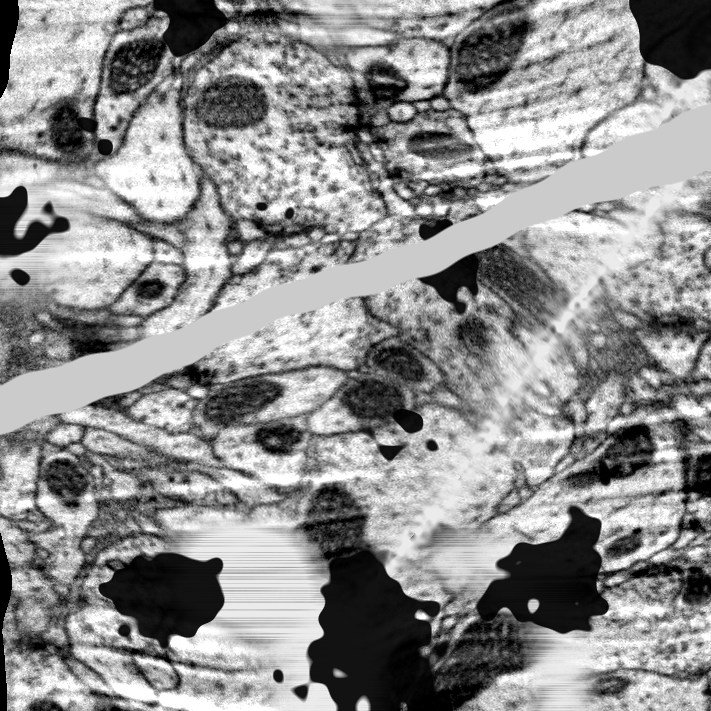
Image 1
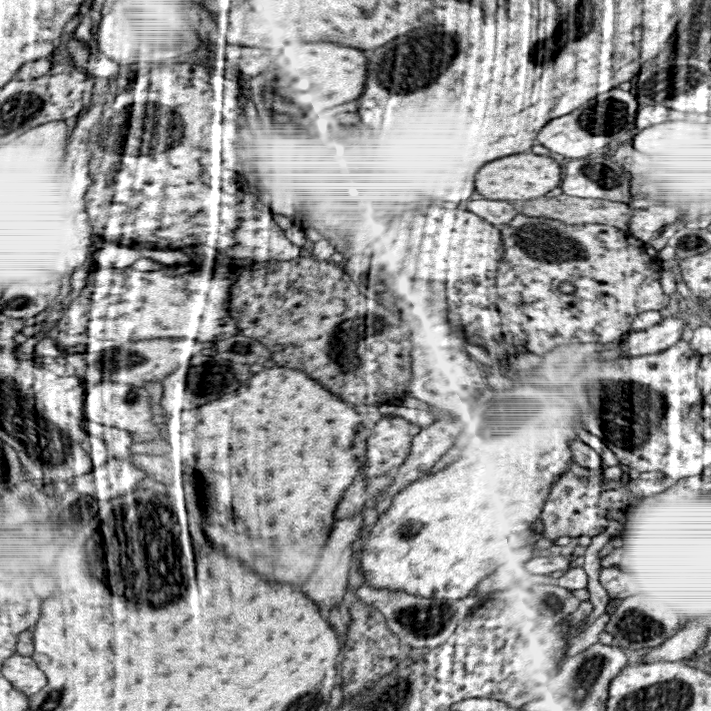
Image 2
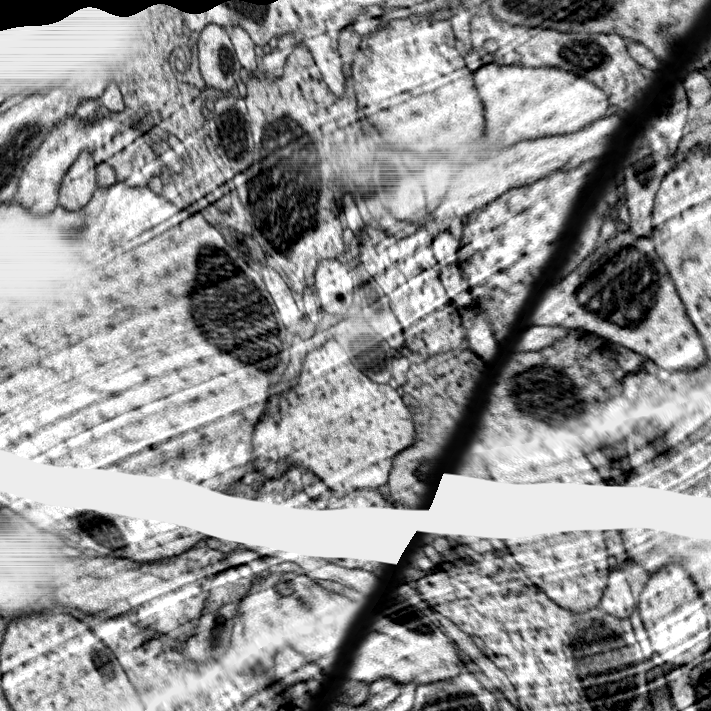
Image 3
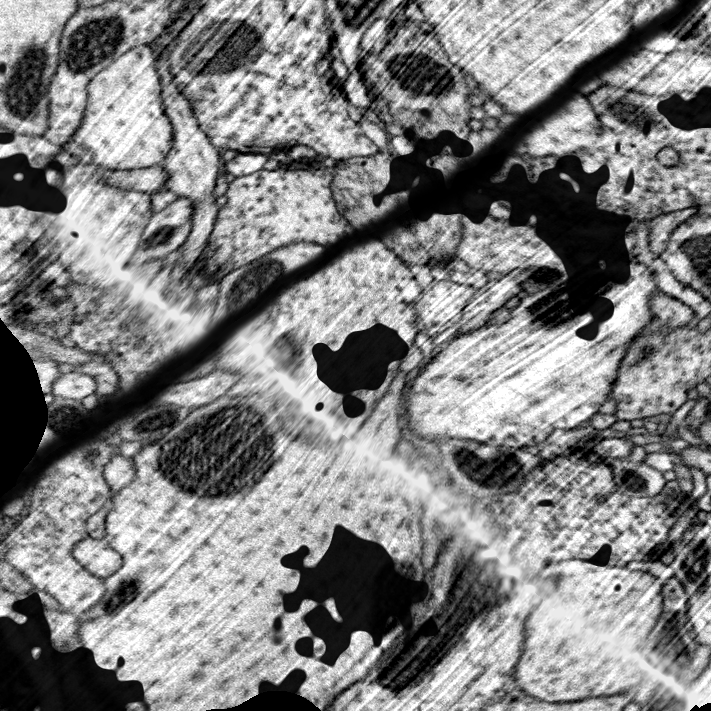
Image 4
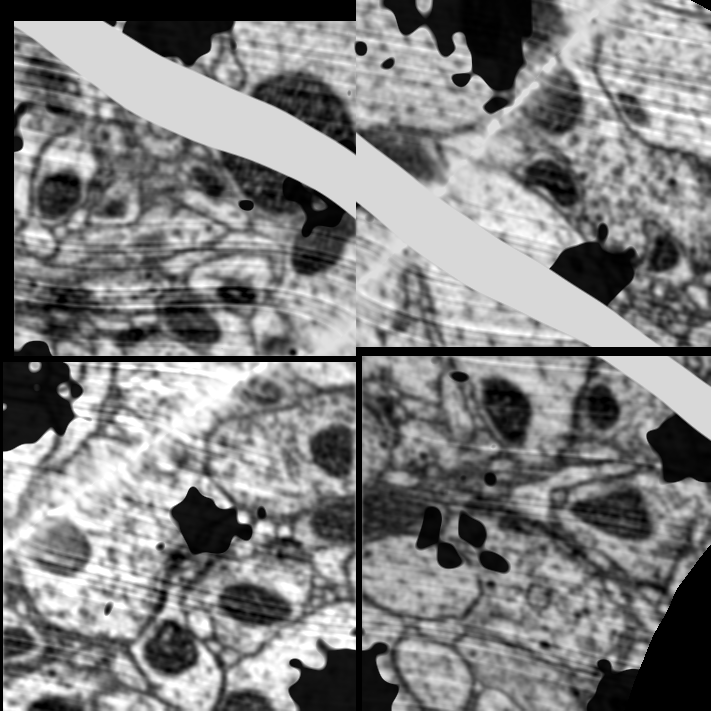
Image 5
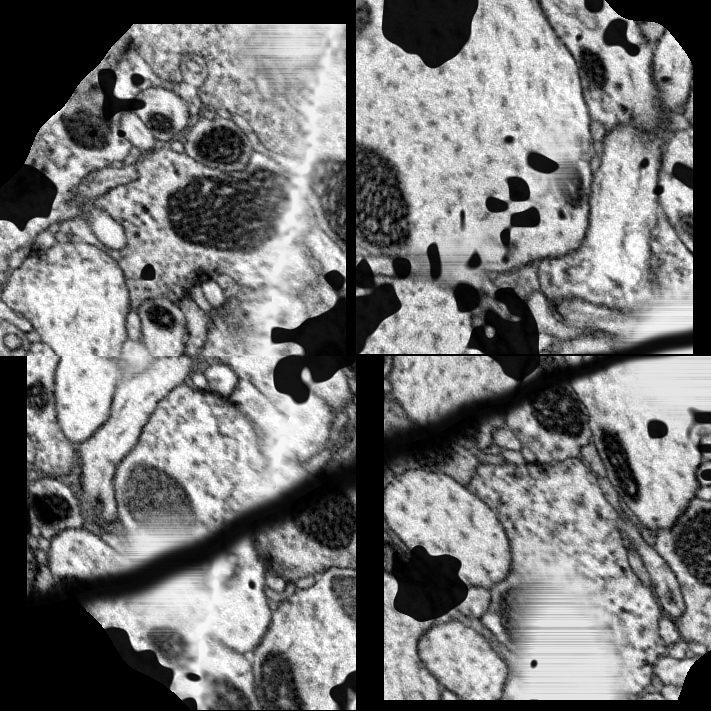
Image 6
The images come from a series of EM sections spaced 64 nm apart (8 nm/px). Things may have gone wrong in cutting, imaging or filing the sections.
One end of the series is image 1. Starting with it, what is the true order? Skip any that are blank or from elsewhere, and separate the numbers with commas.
1, 5, 4, 2, 3, 6

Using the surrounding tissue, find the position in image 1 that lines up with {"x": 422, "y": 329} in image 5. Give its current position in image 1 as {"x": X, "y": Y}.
{"x": 536, "y": 476}

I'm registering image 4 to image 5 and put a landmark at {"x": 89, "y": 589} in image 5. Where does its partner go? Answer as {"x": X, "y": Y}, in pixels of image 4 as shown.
{"x": 269, "y": 20}

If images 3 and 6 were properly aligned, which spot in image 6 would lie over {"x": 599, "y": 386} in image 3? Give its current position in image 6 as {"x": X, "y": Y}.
{"x": 306, "y": 559}

